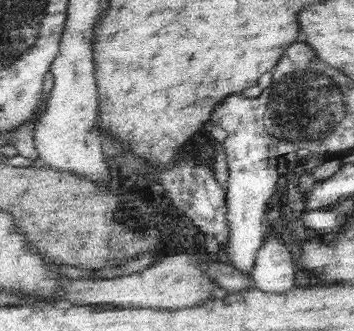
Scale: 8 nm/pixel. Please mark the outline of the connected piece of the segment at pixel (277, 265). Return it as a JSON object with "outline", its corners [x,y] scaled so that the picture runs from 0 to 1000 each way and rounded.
{"outline":[[[751,725],[712,813],[712,864],[760,888],[811,888],[833,864],[831,840],[816,752],[785,725]]]}

